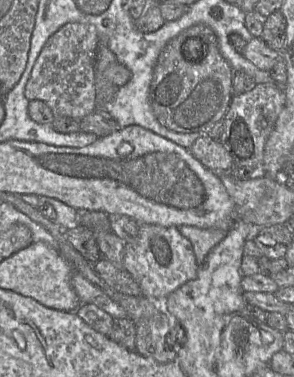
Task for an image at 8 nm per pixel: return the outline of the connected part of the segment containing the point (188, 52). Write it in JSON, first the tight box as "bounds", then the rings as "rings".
{"bounds":[149,25,233,133],"rings":[[[193,25],[170,40],[158,56],[149,90],[149,101],[159,123],[178,133],[201,132],[221,121],[232,100],[233,69],[220,53],[214,32],[206,25]]]}

